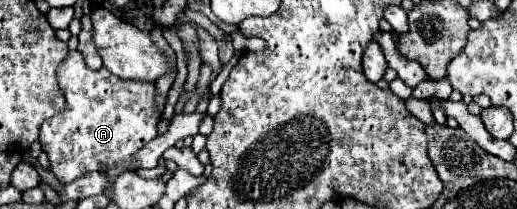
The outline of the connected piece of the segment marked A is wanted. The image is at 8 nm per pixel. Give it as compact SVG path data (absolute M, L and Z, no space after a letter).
M74 50L58 66L58 86L62 88L66 96L66 110L42 124L40 144L42 144L42 150L50 158L50 172L60 180L60 184L74 182L88 172L98 172L102 166L110 170L124 162L132 162L134 154L142 146L146 146L146 142L158 136L158 122L162 114L156 108L156 84L154 82L122 80L114 76L112 72L108 72L104 66L100 70L90 70L88 66L84 66L82 54Z

